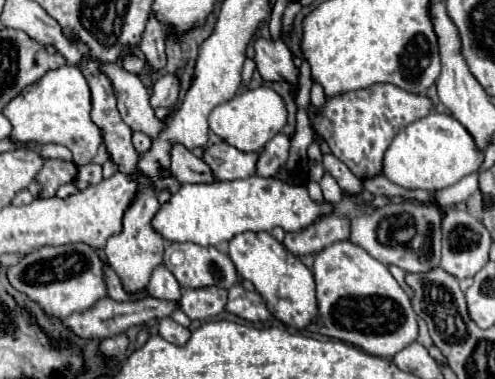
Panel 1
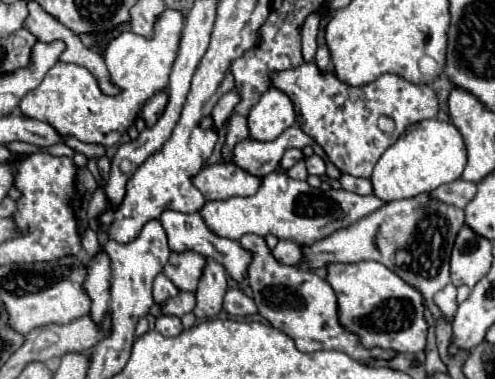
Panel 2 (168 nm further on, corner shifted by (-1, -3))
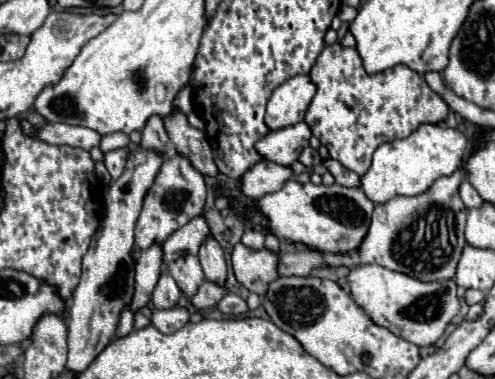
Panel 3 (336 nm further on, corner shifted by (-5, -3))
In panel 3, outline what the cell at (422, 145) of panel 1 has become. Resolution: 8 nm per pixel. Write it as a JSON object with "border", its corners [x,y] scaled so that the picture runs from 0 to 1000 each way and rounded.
{"border":[[[857,327],[836,354],[812,369],[768,380],[752,412],[739,459],[727,464],[727,496],[756,538],[780,538],[796,517],[844,517],[861,507],[889,464],[909,464],[929,443],[945,391],[945,364],[901,327]]]}

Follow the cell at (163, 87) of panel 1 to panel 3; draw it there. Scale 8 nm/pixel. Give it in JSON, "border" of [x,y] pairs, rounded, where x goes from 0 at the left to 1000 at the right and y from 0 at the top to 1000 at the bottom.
{"border":[[[307,306],[291,343],[287,343],[287,375],[283,375],[287,391],[295,396],[311,396],[311,401],[335,401],[339,396],[339,354],[331,343],[331,327],[327,327],[327,311],[319,306]]]}

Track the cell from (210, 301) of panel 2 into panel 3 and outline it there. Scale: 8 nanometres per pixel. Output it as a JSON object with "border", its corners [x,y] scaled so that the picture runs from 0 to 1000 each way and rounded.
{"border":[[[420,623],[404,660],[400,660],[400,681],[408,697],[408,712],[416,723],[416,739],[436,744],[436,749],[453,749],[457,744],[457,686],[453,686],[453,665],[448,649],[436,639],[432,623]]]}

